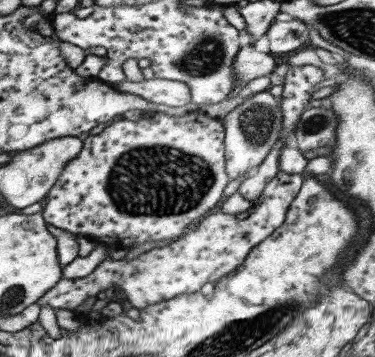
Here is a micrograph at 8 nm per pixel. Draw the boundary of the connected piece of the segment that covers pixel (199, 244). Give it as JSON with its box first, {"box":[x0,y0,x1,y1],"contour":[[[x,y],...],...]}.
{"box":[36,171,303,310],"contour":[[[278,171],[276,176],[272,177],[268,181],[266,187],[262,189],[262,194],[256,199],[256,203],[251,202],[252,206],[245,211],[240,211],[235,214],[226,214],[222,211],[210,213],[203,217],[194,225],[192,231],[184,233],[182,237],[178,237],[176,241],[164,245],[164,247],[158,247],[158,249],[150,249],[139,254],[136,259],[126,261],[125,259],[112,260],[110,258],[104,259],[92,273],[87,277],[80,279],[66,279],[60,278],[60,281],[48,289],[40,299],[36,299],[38,307],[49,305],[58,309],[67,310],[82,310],[88,303],[95,299],[95,295],[99,291],[110,292],[113,287],[119,287],[125,292],[127,302],[136,307],[136,309],[142,309],[142,307],[148,307],[170,299],[177,295],[189,294],[201,291],[202,284],[206,282],[215,283],[218,278],[231,273],[246,257],[246,254],[255,246],[266,239],[272,232],[277,230],[284,221],[286,210],[290,206],[290,203],[294,200],[296,193],[299,193],[301,183],[303,182],[302,175],[295,174],[289,175]]]}

